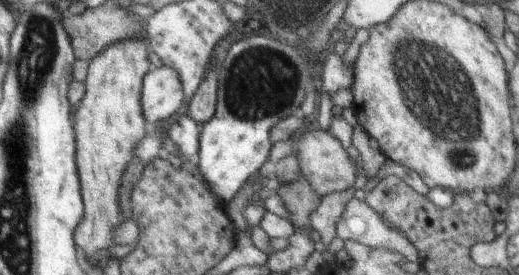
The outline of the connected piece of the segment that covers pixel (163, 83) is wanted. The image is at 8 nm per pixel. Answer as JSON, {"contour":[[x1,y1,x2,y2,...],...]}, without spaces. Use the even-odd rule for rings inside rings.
{"contour":[[170,66,149,69,143,78,140,105,144,121,151,126,169,119,184,106,182,84]]}

